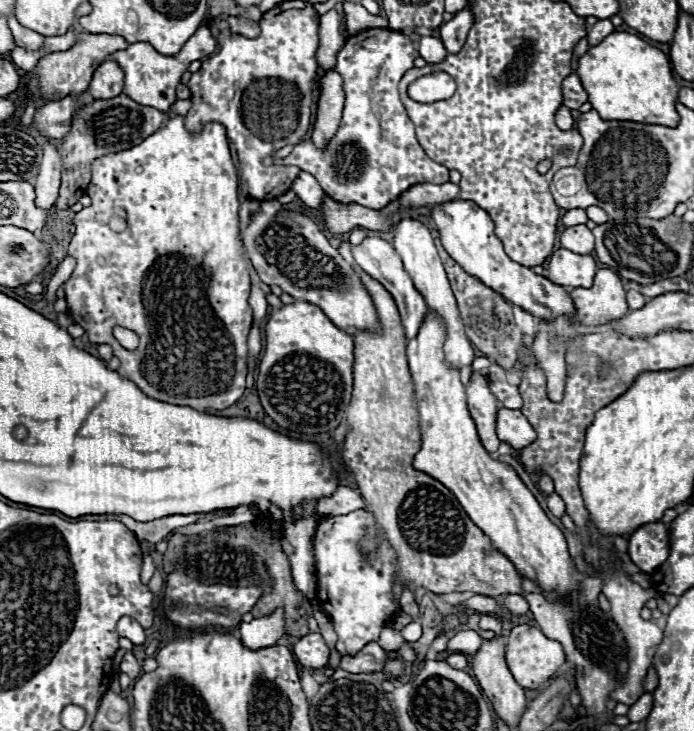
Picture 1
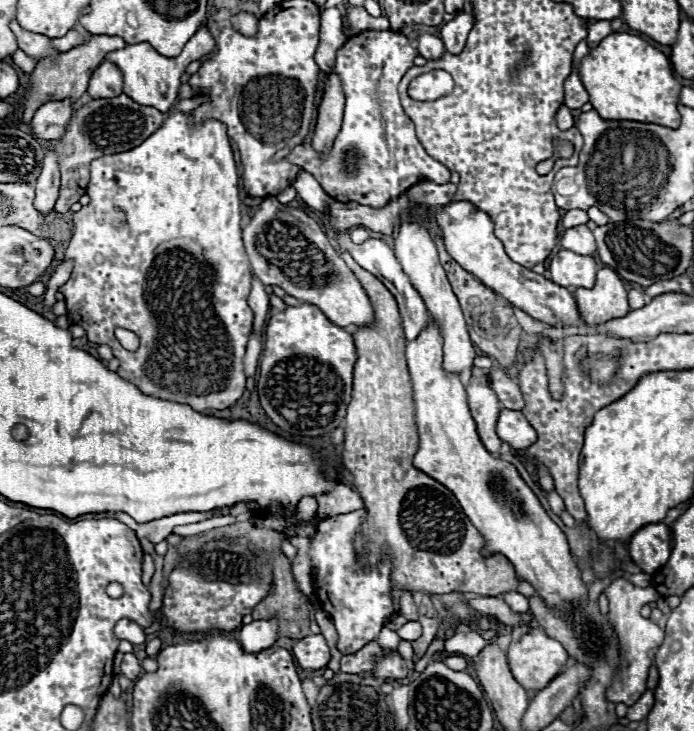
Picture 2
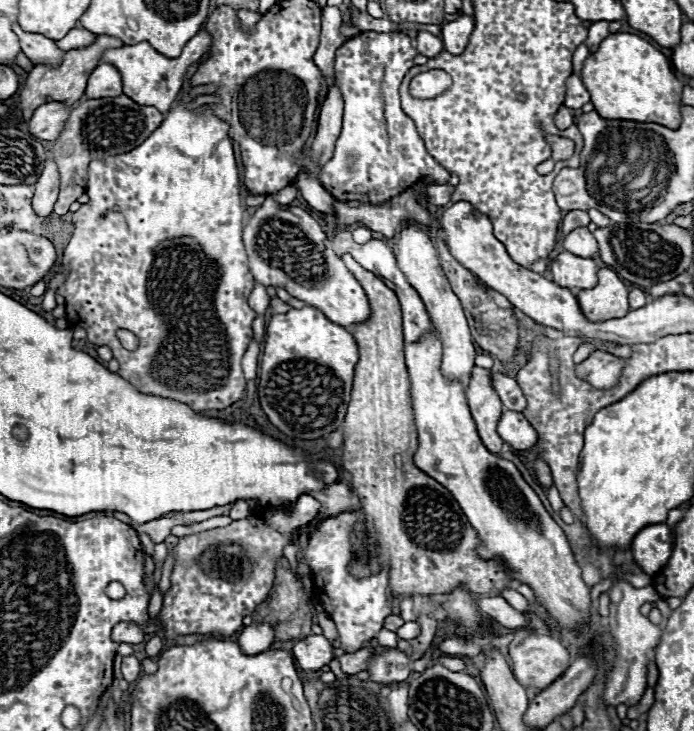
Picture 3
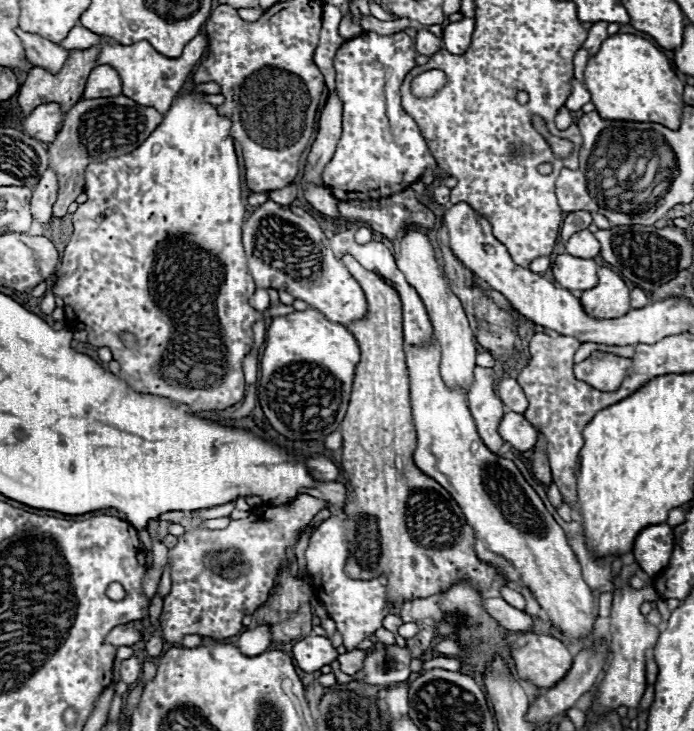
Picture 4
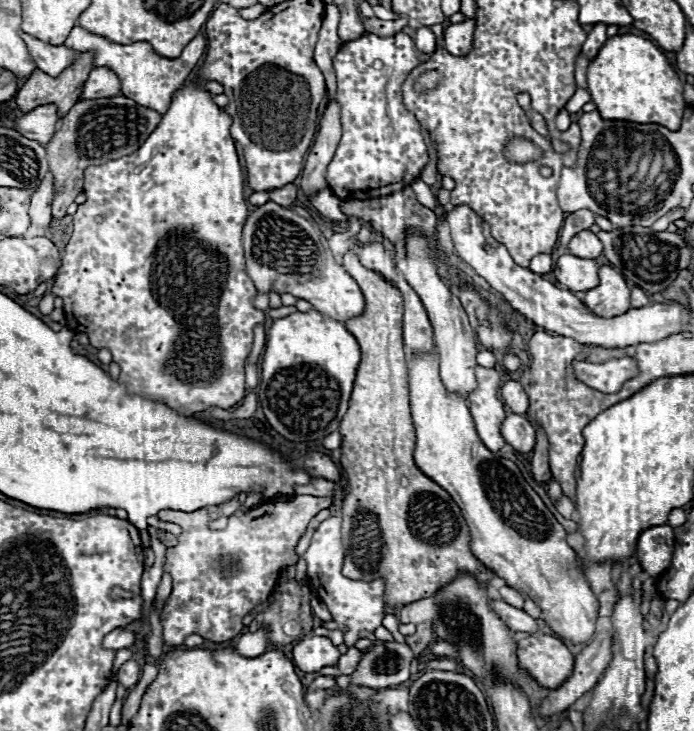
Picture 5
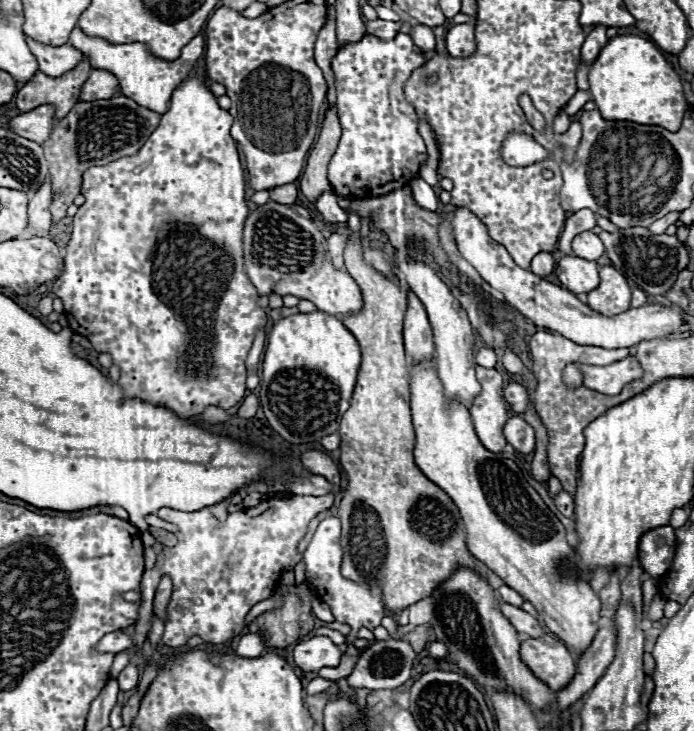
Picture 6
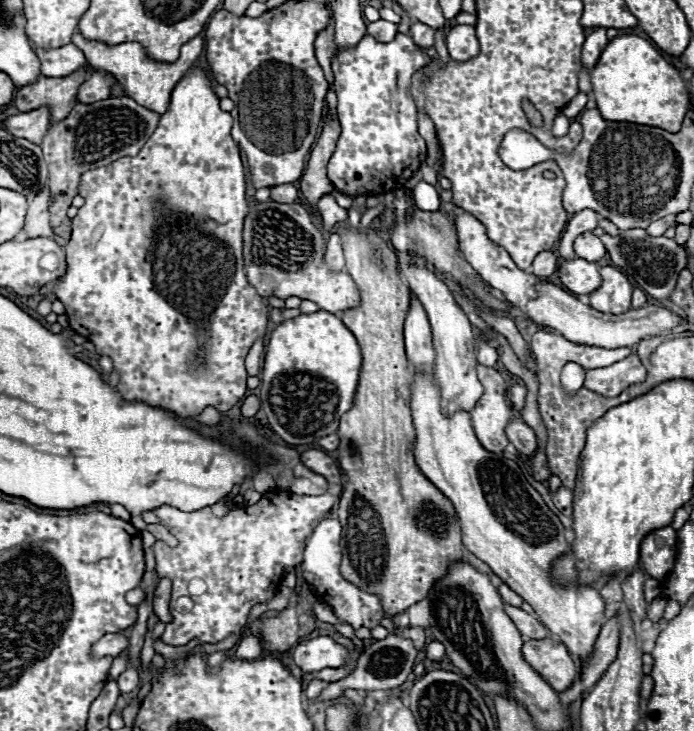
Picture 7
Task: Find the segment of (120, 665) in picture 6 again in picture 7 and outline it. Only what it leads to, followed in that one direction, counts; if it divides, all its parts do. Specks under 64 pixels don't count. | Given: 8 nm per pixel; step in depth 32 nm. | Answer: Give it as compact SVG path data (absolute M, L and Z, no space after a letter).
M122 655L114 658L112 667L109 671L108 681L116 680L118 676L126 669L127 664L128 660Z

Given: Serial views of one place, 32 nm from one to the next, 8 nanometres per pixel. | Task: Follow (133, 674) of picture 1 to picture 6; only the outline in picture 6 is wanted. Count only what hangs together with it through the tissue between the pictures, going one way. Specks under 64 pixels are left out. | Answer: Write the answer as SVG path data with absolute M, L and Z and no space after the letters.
M128 662L128 666L124 666L124 670L118 674L118 684L122 690L132 690L138 686L140 680L140 668L134 662Z

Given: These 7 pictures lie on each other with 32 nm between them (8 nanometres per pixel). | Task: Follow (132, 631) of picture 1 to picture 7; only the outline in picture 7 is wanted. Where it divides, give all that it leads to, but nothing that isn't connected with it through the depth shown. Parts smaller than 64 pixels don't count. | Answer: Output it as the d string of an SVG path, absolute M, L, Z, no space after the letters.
M122 632L106 634L106 636L102 636L102 638L92 646L92 656L118 656L118 654L124 652L128 646L130 646L128 636L124 636Z

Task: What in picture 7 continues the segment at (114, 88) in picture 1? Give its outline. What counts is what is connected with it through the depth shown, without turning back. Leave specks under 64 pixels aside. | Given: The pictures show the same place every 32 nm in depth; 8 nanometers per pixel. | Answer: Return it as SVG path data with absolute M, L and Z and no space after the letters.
M92 72L90 78L80 86L78 102L92 104L96 100L106 100L112 96L112 86L116 84L116 78L106 72Z

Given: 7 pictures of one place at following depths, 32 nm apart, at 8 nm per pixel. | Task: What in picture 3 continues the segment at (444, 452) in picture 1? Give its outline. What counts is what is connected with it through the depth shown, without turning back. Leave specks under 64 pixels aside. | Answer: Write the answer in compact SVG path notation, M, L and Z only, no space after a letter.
M436 330L424 334L418 342L406 344L406 364L418 428L414 464L456 498L480 536L478 554L482 558L502 558L512 570L514 580L528 584L546 612L568 630L586 626L590 622L590 588L580 576L580 566L574 560L562 528L546 512L518 468L486 450L470 416L464 386L444 378L440 362L442 342Z

